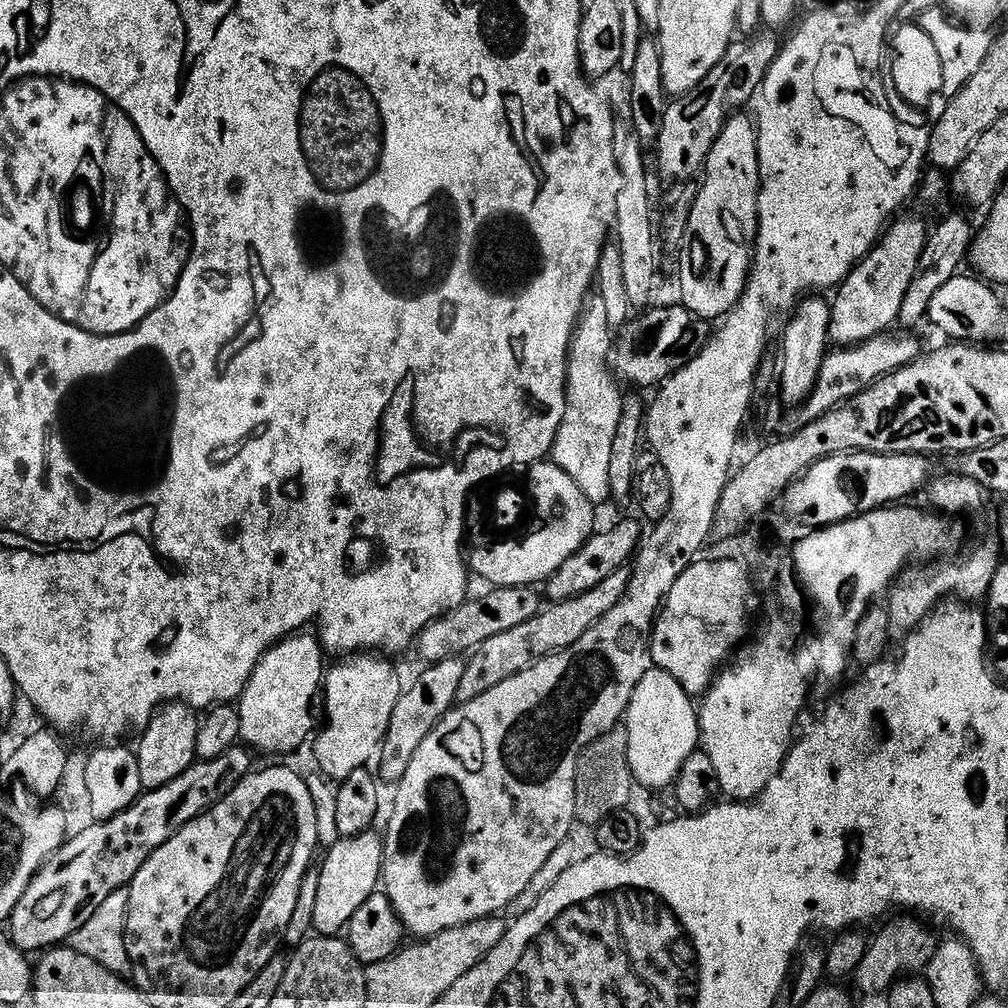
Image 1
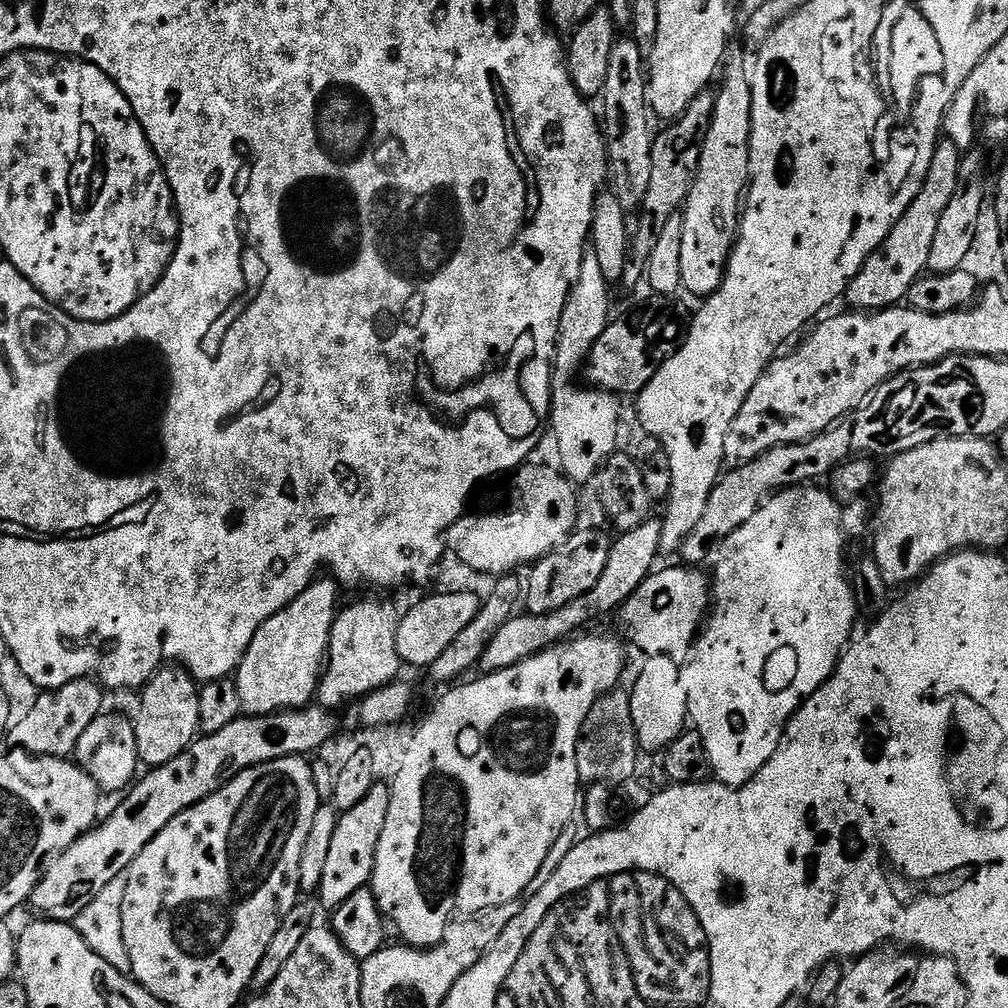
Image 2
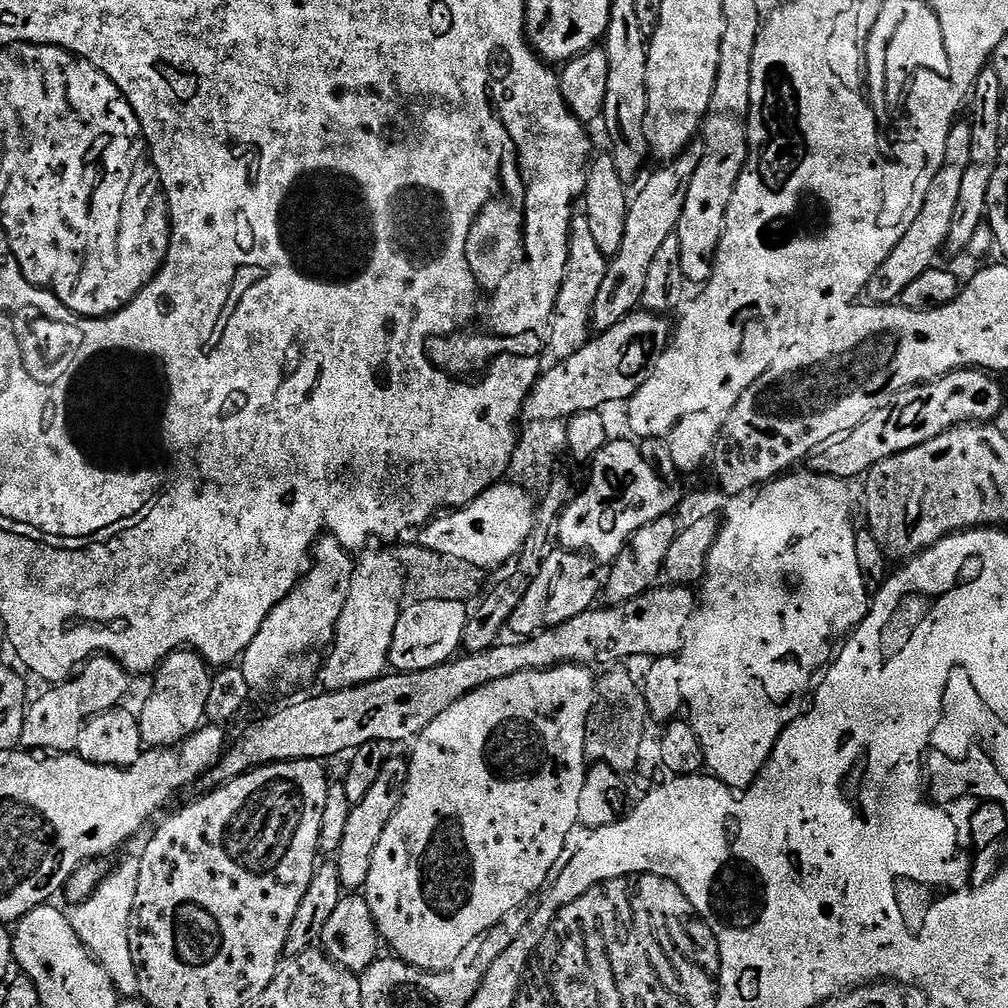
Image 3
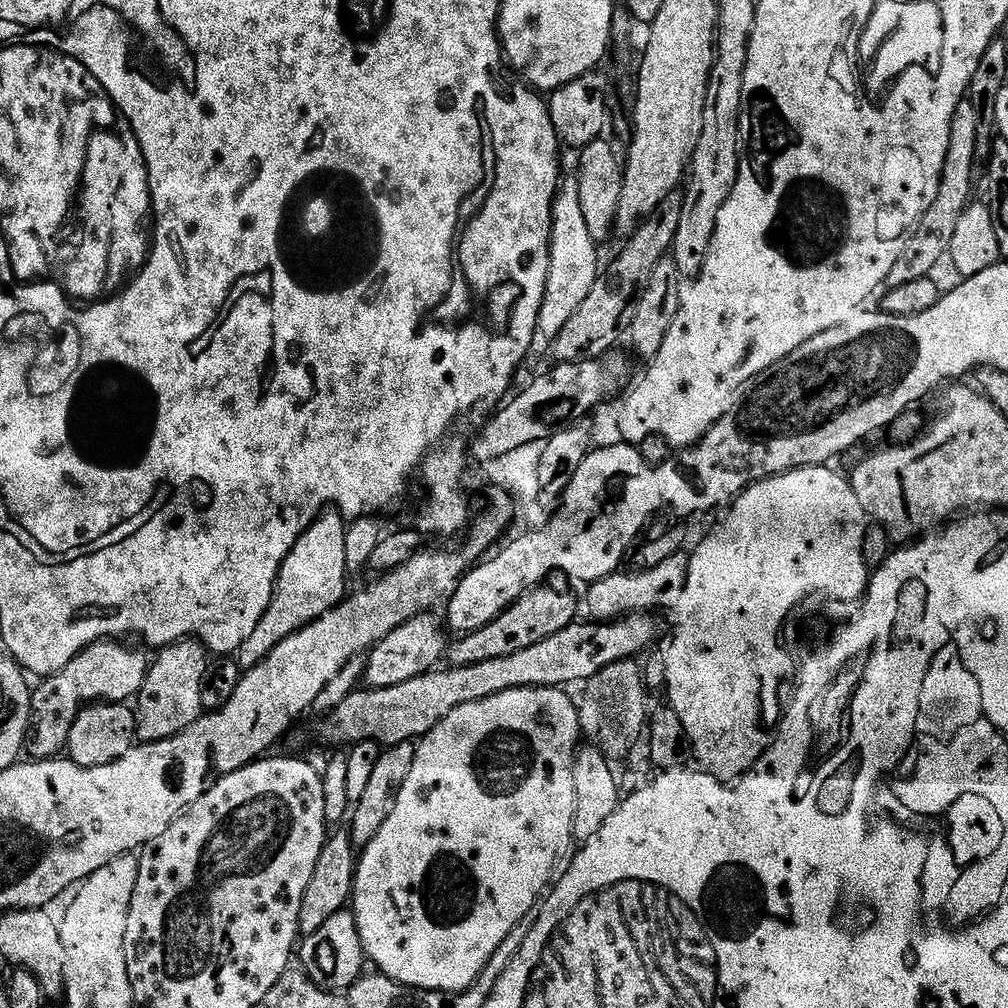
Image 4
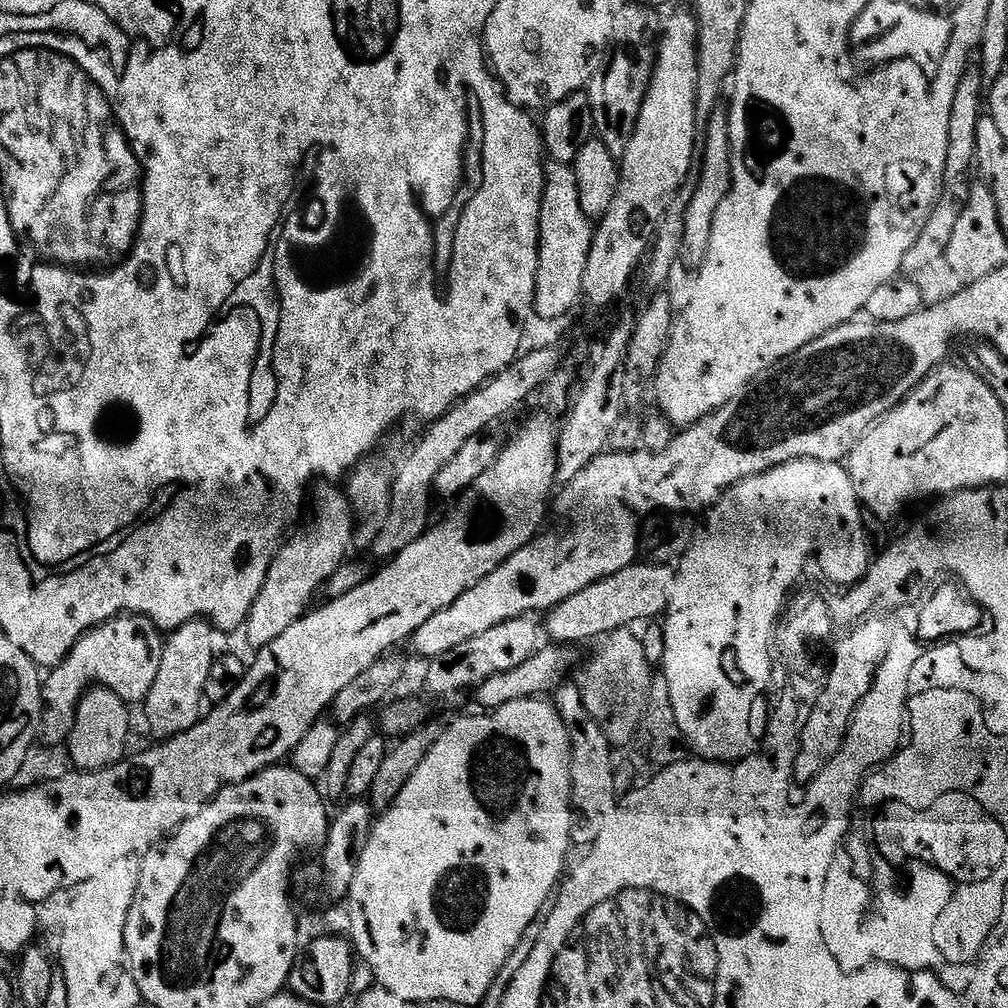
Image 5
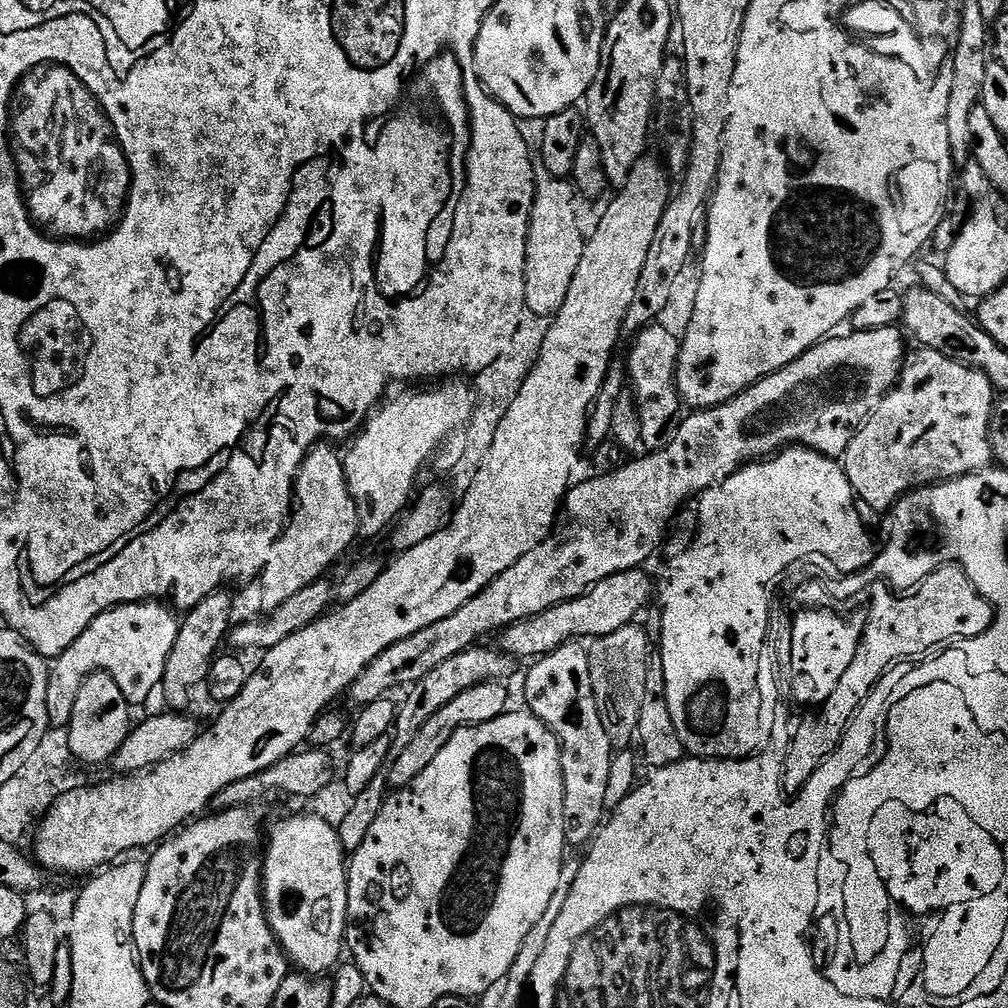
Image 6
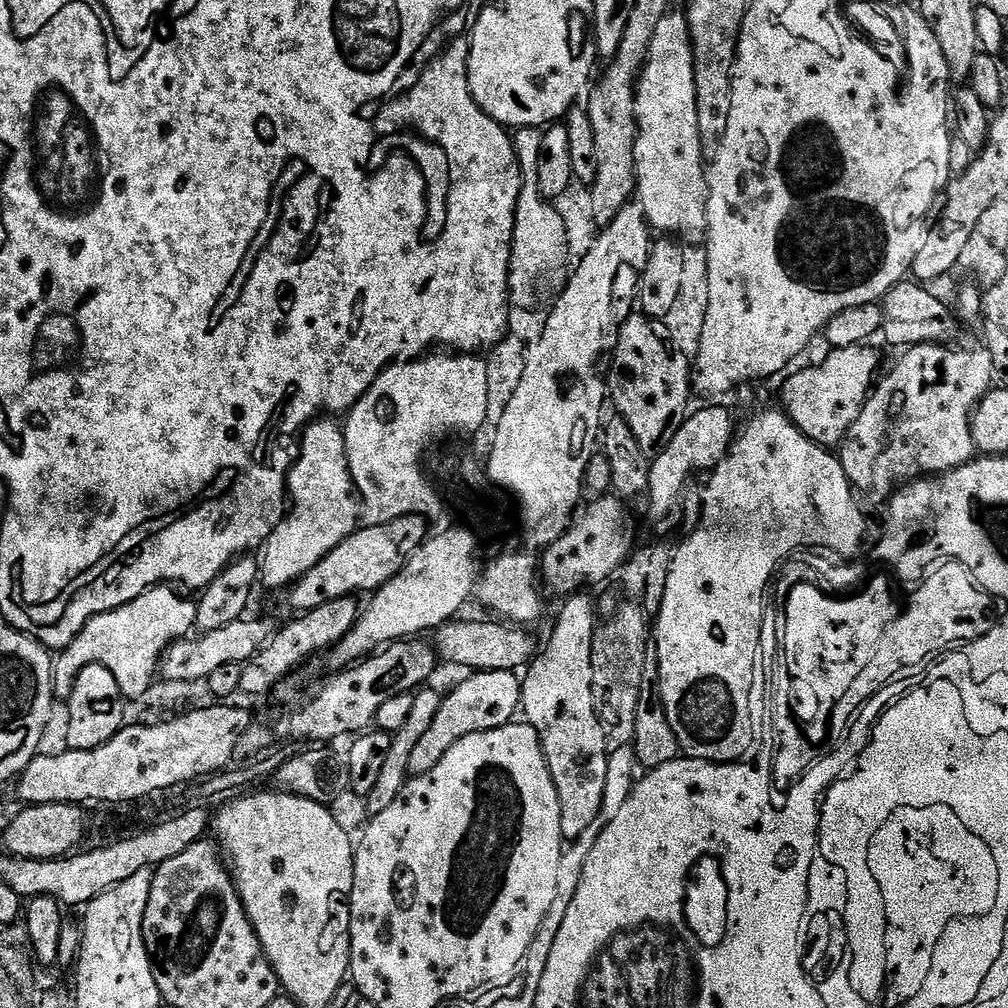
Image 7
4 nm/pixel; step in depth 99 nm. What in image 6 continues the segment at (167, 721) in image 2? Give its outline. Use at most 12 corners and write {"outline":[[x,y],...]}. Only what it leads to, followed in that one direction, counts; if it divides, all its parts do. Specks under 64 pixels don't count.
{"outline":[[221,590],[187,609],[163,687],[176,710],[193,703],[233,627]]}

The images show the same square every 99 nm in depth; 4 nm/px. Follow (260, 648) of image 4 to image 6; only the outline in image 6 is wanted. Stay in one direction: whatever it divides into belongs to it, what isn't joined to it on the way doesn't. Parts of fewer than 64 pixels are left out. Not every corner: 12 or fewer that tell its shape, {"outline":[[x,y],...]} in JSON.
{"outline":[[333,445],[308,452],[294,511],[258,577],[265,613],[358,540]]}

